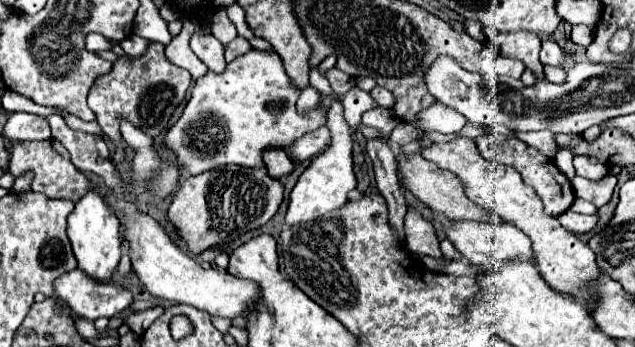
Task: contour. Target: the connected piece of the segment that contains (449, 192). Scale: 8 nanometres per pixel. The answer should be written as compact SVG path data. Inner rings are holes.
M418 153L408 155L408 157L406 155L398 155L396 159L398 159L398 167L400 167L402 175L404 175L406 189L410 193L414 193L430 209L440 213L442 217L446 217L446 219L478 219L480 223L506 223L504 219L498 219L498 215L490 215L488 211L482 211L482 207L478 207L476 203L470 203L470 199L464 193L462 181L454 173L436 167L434 163L426 161Z

